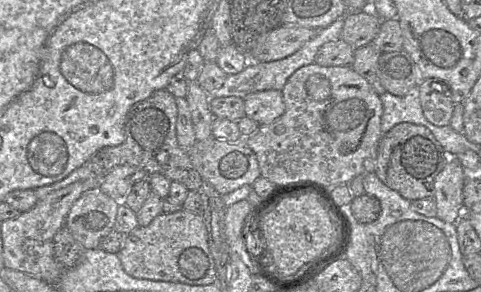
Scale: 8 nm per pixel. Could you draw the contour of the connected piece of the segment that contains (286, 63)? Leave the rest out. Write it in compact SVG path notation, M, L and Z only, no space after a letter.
M336 19L327 27L317 31L315 36L307 41L298 51L294 54L271 62L248 62L247 66L239 73L234 75L227 75L223 85L215 92L207 93L211 98L221 97L239 97L244 99L248 95L265 90L278 90L282 91L290 76L300 69L301 67L313 64L315 56L319 48L330 41L341 39L341 31L344 25L344 19Z

